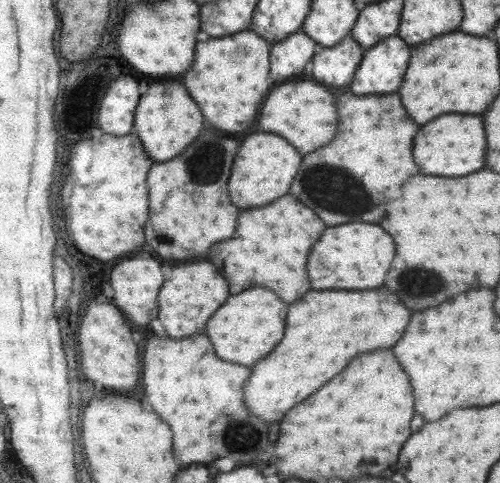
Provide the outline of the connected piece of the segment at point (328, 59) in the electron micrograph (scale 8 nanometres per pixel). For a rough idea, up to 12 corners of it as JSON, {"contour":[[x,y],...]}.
{"contour":[[352,36],[322,47],[311,76],[329,86],[345,86],[364,58]]}

